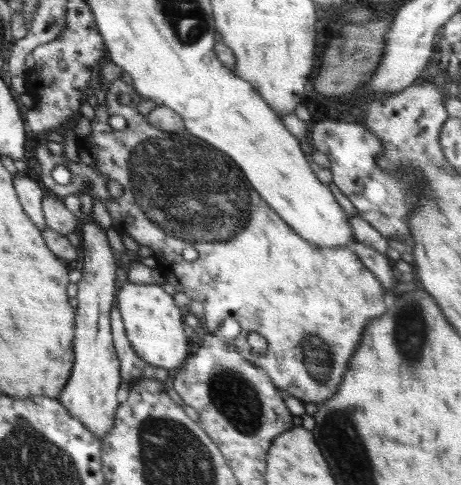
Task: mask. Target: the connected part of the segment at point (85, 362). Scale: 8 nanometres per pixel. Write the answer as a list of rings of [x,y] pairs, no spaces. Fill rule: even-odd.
[[[92,213],[83,220],[82,226],[82,252],[83,268],[82,277],[77,282],[77,295],[75,300],[78,305],[78,342],[74,343],[74,350],[78,350],[78,366],[73,368],[73,376],[70,377],[68,385],[60,394],[60,401],[65,405],[66,410],[73,415],[74,418],[81,419],[93,434],[102,439],[113,428],[116,422],[116,414],[118,408],[118,400],[116,394],[122,383],[120,359],[117,355],[116,345],[113,342],[112,333],[112,306],[114,306],[114,298],[116,298],[116,260],[112,254],[112,248],[108,244],[106,232],[92,218]]]

